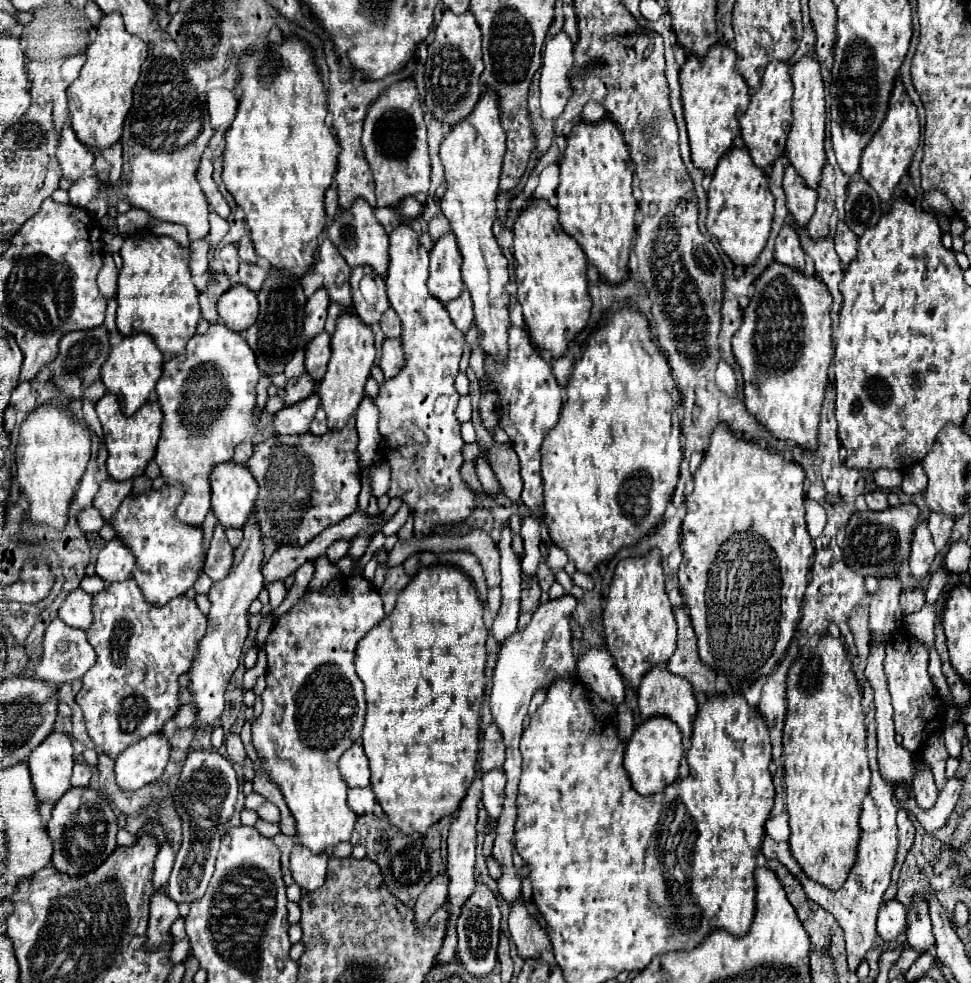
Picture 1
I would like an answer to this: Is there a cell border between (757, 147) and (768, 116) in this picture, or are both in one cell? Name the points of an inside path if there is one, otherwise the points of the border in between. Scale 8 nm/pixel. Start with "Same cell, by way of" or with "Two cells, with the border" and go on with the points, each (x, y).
Same cell, by way of (757, 132)

